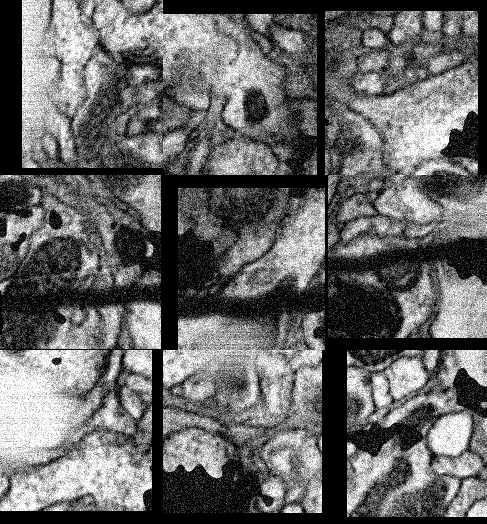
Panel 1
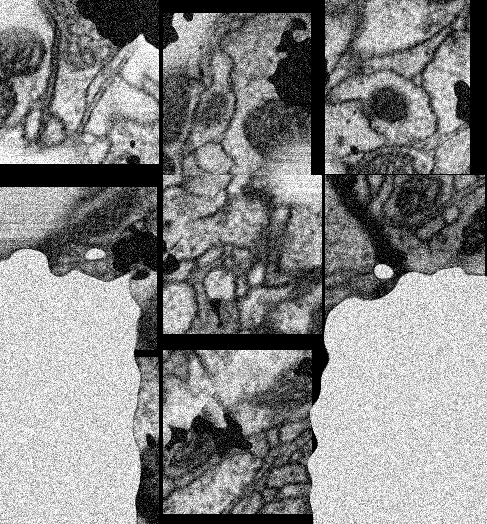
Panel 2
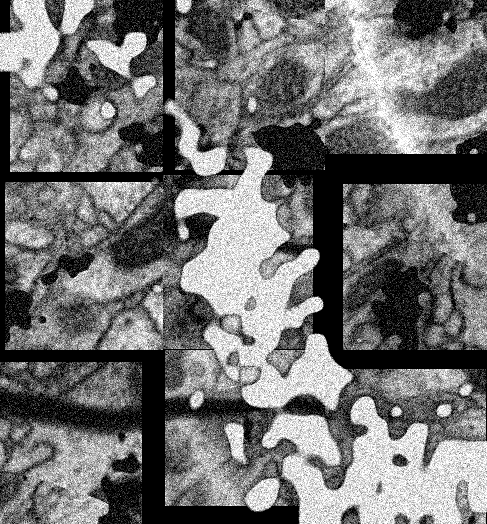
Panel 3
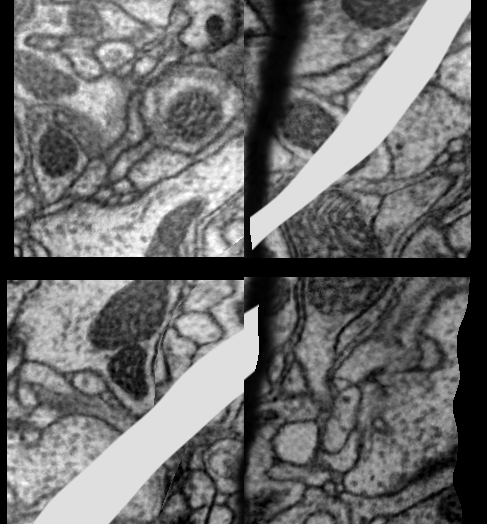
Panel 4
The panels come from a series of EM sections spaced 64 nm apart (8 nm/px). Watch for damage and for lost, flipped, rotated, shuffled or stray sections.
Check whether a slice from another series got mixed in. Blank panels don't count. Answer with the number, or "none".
none

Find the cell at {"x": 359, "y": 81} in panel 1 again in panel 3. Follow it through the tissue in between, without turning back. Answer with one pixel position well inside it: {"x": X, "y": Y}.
{"x": 34, "y": 235}

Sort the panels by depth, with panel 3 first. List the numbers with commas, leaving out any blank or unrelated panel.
3, 2, 4, 1

